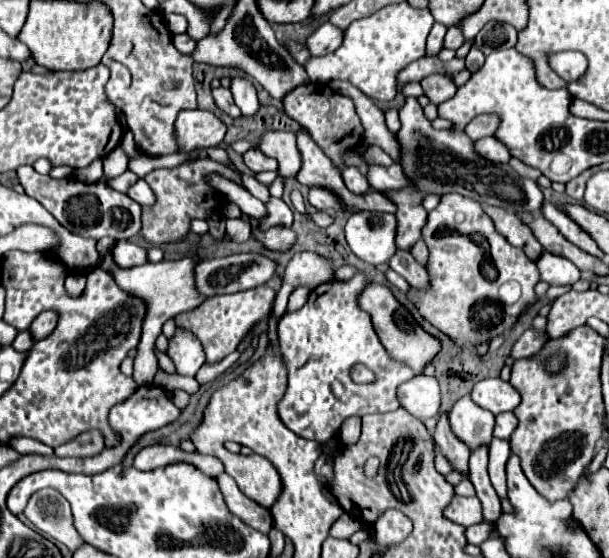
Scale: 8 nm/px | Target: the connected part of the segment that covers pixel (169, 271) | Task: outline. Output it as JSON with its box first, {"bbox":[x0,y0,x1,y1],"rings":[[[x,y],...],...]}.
{"bbox":[99,253,207,358],"rings":[[[111,253],[100,254],[99,267],[113,274],[117,286],[127,292],[129,296],[135,296],[139,300],[143,300],[147,304],[145,310],[145,318],[143,318],[143,332],[141,332],[141,342],[139,342],[139,356],[137,358],[155,358],[155,340],[161,332],[161,326],[165,320],[183,314],[183,312],[191,312],[197,306],[201,306],[207,298],[197,290],[195,286],[195,266],[199,262],[199,258],[181,258],[181,260],[165,260],[165,262],[147,262],[135,268],[119,268],[119,266],[111,266],[106,264],[106,257],[112,257]]]}

